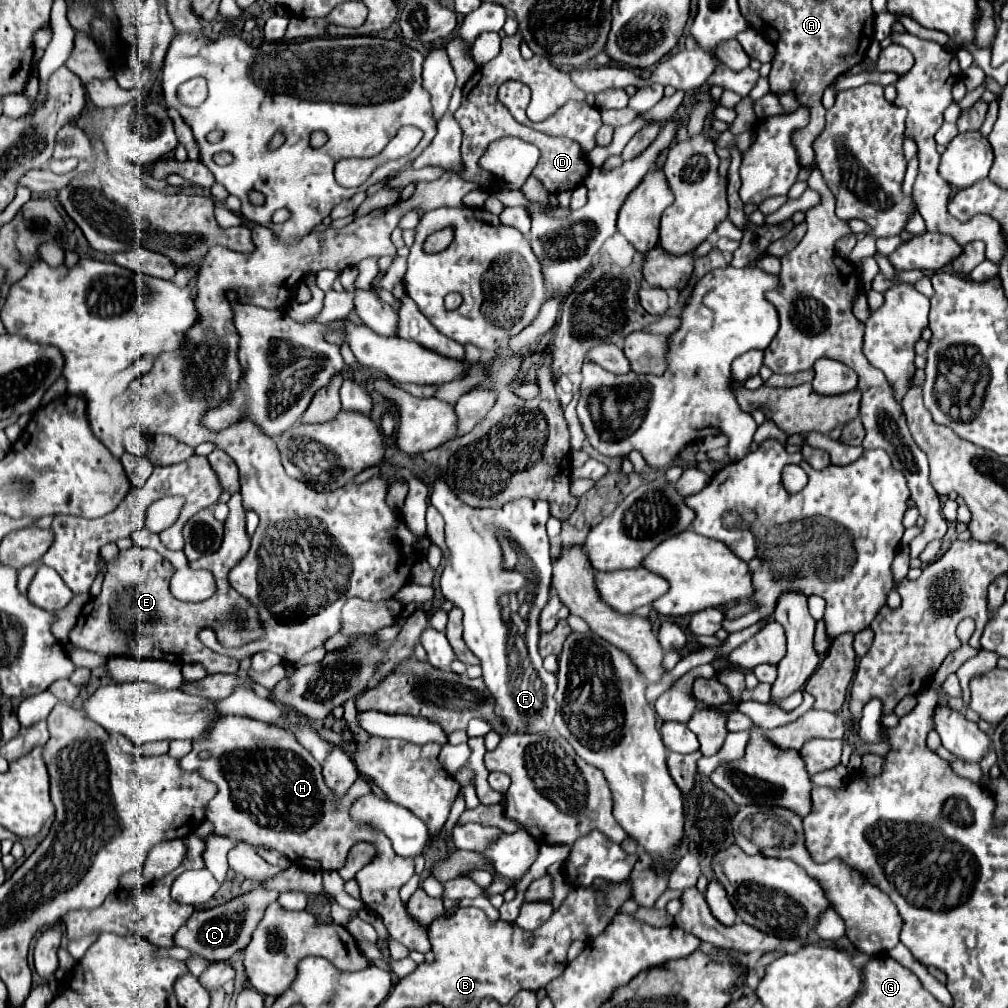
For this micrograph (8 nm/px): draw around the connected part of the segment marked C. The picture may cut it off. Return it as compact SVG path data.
M261 886L221 904L209 910L195 910L191 918L181 926L181 930L175 934L175 946L187 948L191 954L199 954L209 960L225 960L233 952L245 950L251 942L251 934L257 928L257 924L263 918L265 908L279 898L277 890L265 890Z

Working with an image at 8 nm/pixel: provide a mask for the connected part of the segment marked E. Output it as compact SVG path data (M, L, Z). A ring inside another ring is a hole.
M233 494L229 500L229 518L225 520L225 538L221 548L215 554L209 554L209 558L199 558L193 562L193 568L205 568L211 570L217 582L217 592L203 602L197 604L189 604L189 602L181 602L175 600L169 592L169 578L173 574L173 566L169 562L165 562L165 558L161 558L155 550L149 548L131 548L131 550L121 550L119 558L109 566L109 572L103 580L103 590L97 598L91 598L91 602L87 602L87 606L83 606L79 620L75 624L75 628L69 634L69 640L73 644L73 648L81 648L81 650L89 650L89 652L97 652L101 656L135 656L135 658L155 658L155 660L167 660L173 664L187 664L187 662L199 662L205 666L205 670L209 674L217 674L217 672L237 672L237 660L229 658L221 654L215 654L213 650L209 650L207 646L203 646L197 640L197 632L203 626L215 626L215 628L227 628L227 632L231 632L229 628L235 628L233 616L229 616L231 610L239 610L241 614L247 614L249 620L249 632L251 636L257 632L257 614L255 610L247 604L247 600L243 596L239 596L233 586L229 584L229 572L233 570L235 562L239 562L247 550L249 550L249 536L245 532L245 508L241 506L241 494Z

